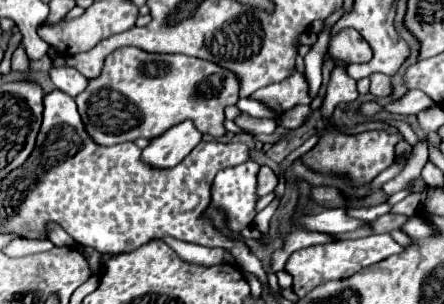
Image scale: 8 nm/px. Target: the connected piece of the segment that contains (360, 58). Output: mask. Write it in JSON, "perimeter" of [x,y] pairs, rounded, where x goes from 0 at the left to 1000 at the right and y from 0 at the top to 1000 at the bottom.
{"perimeter":[[[777,92],[745,125],[741,178],[745,191],[764,191],[777,204],[831,204],[840,184],[827,132],[795,92]]]}

